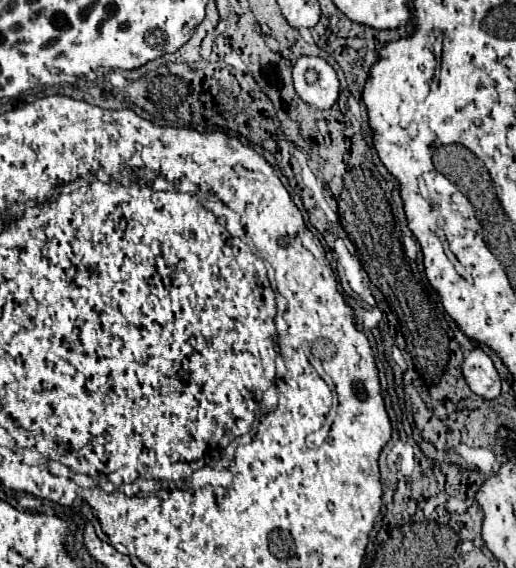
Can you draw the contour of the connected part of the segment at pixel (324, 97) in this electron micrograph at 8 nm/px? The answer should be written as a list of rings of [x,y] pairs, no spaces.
[[[299,57],[293,65],[293,85],[297,95],[313,109],[331,109],[339,97],[335,69],[323,57]]]

